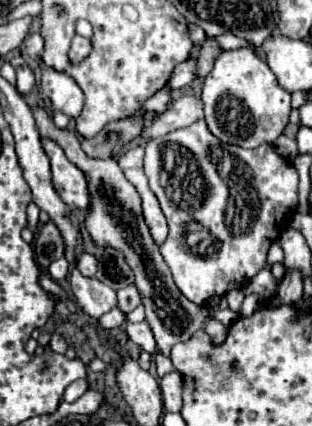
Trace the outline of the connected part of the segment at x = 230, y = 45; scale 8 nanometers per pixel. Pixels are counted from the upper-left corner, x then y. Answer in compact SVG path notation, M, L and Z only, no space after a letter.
M226 33L224 35L218 36L218 41L222 43L222 47L224 47L225 50L250 47L246 40L240 39L234 36L232 33Z

